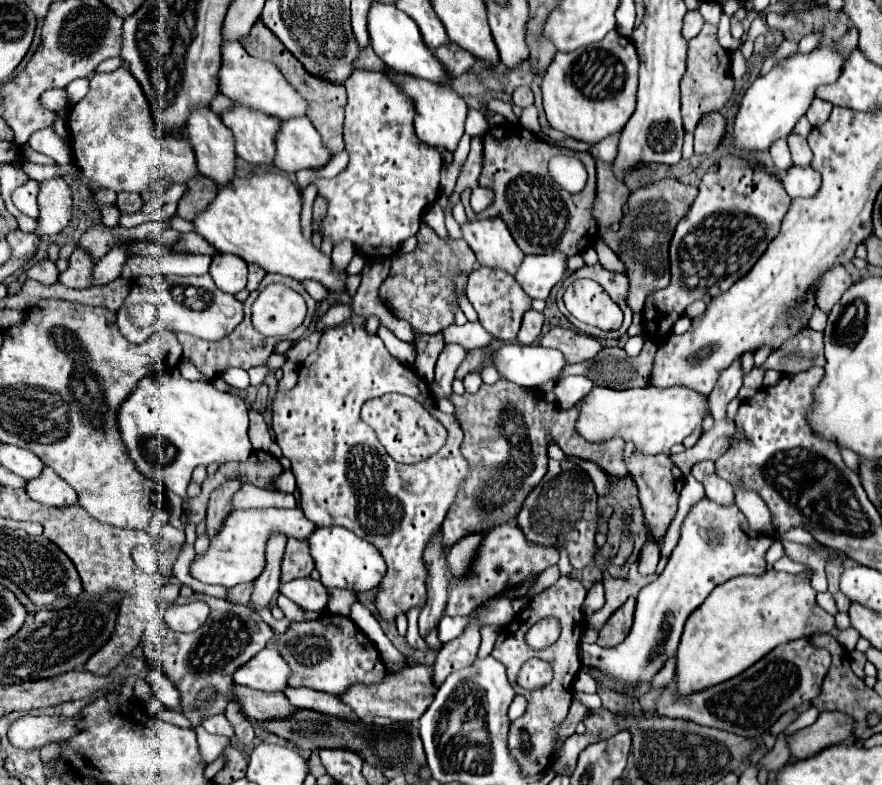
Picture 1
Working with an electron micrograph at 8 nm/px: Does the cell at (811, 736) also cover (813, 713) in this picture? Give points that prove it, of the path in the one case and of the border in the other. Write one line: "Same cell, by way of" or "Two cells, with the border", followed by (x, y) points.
Two cells, with the border (787, 736), (813, 725), (821, 712)

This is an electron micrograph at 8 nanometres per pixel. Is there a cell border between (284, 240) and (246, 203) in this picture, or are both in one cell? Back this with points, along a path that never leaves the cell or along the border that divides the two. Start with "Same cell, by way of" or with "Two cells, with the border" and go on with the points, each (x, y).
Same cell, by way of (269, 219)

